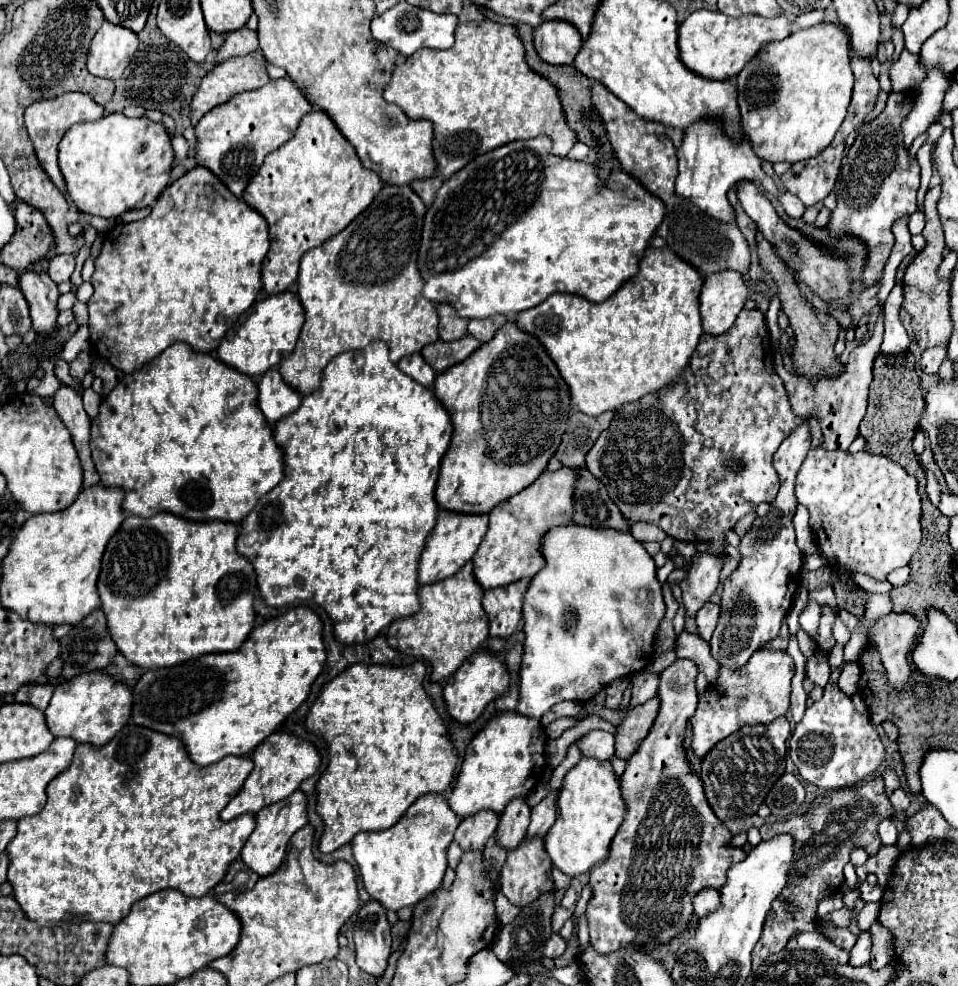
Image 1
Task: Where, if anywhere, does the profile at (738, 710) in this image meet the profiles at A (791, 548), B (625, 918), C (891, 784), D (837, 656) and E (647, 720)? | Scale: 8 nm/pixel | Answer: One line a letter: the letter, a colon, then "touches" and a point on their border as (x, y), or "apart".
A: touches (745, 663)
B: touches (695, 709)
C: apart
D: apart
E: apart

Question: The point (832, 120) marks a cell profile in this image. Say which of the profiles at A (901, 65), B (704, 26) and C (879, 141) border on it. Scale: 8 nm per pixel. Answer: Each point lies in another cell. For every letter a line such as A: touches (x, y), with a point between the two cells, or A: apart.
A: apart
B: touches (759, 51)
C: apart

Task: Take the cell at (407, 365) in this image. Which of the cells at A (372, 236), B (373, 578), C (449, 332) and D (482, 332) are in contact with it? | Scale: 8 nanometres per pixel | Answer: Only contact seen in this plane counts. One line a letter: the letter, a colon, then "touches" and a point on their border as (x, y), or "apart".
A: touches (406, 356)
B: touches (412, 378)
C: apart
D: apart

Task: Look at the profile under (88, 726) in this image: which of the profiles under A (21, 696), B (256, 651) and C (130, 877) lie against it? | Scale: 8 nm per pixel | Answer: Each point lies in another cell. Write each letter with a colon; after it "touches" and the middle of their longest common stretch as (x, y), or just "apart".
A: touches (49, 699)
B: touches (132, 704)
C: touches (107, 741)

